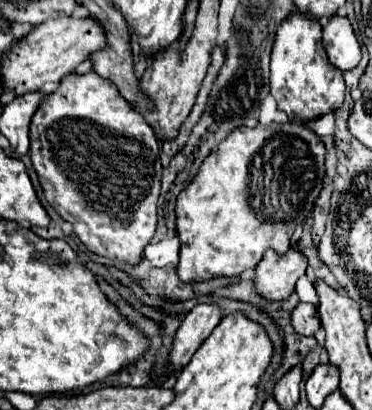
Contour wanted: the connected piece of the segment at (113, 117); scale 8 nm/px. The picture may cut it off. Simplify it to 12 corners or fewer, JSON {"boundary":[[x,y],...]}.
{"boundary":[[96,73],[32,117],[48,203],[92,253],[140,261],[160,145]]}

